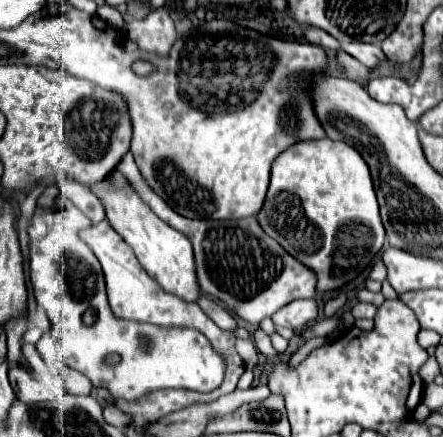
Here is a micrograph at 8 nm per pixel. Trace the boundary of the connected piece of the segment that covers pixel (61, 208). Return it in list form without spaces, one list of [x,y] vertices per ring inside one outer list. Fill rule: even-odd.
[[[63,199],[55,207],[37,207],[27,225],[29,275],[33,275],[33,293],[35,293],[37,305],[43,307],[49,317],[51,335],[55,337],[52,344],[45,345],[46,349],[49,346],[54,348],[53,356],[44,354],[43,339],[39,339],[38,343],[34,345],[46,364],[44,369],[35,373],[29,365],[35,379],[45,389],[45,401],[39,401],[39,403],[59,401],[65,395],[73,395],[69,394],[63,381],[63,371],[68,368],[77,369],[83,375],[87,375],[91,379],[93,387],[107,389],[113,399],[127,399],[127,401],[143,399],[151,391],[159,391],[159,389],[191,389],[191,391],[207,393],[207,391],[213,391],[215,387],[219,387],[223,381],[223,359],[219,359],[219,355],[213,351],[211,343],[207,341],[207,337],[203,333],[197,333],[195,329],[183,329],[183,327],[179,329],[179,327],[155,327],[153,323],[131,323],[129,319],[119,319],[113,315],[113,311],[107,303],[105,277],[103,277],[101,265],[99,265],[95,253],[91,251],[91,247],[87,247],[87,243],[83,243],[83,239],[79,239],[79,231],[87,229],[87,227],[91,227],[91,219],[83,211],[79,211],[75,205],[71,205]],[[141,335],[147,339],[157,337],[157,347],[143,349],[141,341],[139,341]],[[111,353],[117,353],[121,357],[121,361],[107,363],[105,357]]]

